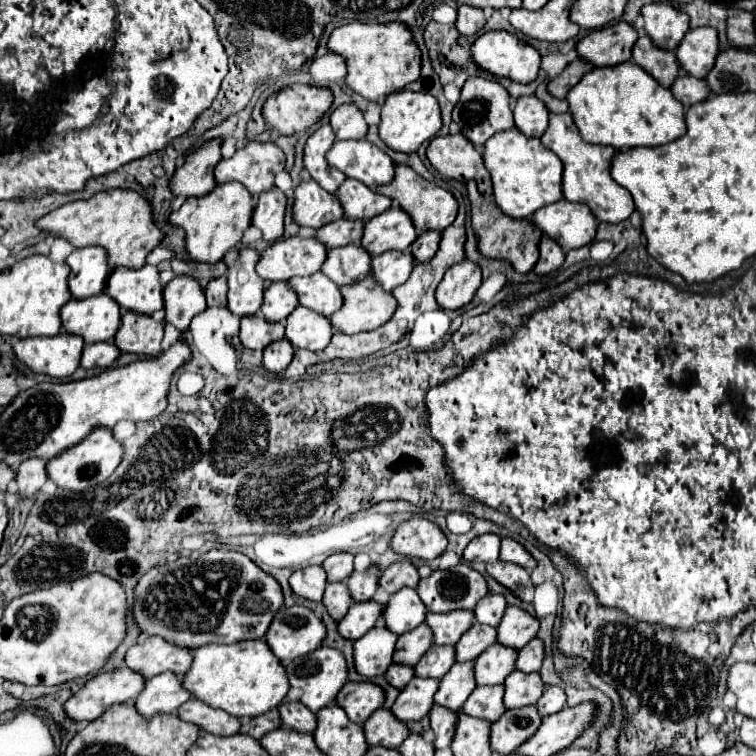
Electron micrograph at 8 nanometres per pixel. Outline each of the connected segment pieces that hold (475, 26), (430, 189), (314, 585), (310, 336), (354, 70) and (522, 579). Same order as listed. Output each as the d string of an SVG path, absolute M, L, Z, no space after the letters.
M459 5L459 17L455 23L457 31L463 35L473 35L477 31L481 31L485 27L485 17L483 11L477 7L469 7L469 5Z
M397 165L393 181L389 185L377 187L377 193L387 195L393 201L397 201L401 205L401 209L409 213L409 217L413 219L413 223L419 231L427 231L427 229L441 229L443 231L445 227L449 227L453 223L453 219L457 215L457 199L449 191L445 191L445 189L437 187L435 183L429 183L427 179L417 175L407 165Z
M305 567L297 569L289 577L291 591L297 597L309 599L309 601L321 601L323 599L323 589L327 585L327 573L323 567Z
M297 307L285 321L285 337L301 349L319 351L325 349L333 337L333 325L329 317L315 313L307 307Z
M401 21L347 23L331 33L329 49L347 59L347 85L369 101L401 91L405 85L417 81L421 73L421 51L413 41L413 33Z
M497 561L497 563L493 563L493 565L487 565L487 573L489 573L497 583L501 583L503 587L507 587L507 589L509 589L515 597L519 597L521 601L525 601L525 603L531 603L531 601L533 601L535 587L533 587L533 583L531 583L529 573L527 573L523 567Z

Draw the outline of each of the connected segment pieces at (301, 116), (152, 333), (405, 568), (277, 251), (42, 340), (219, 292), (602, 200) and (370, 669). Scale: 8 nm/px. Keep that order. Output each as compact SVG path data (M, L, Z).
M295 83L265 101L263 117L279 135L305 133L325 115L331 103L333 93L329 89Z
M127 311L121 319L121 327L115 337L115 345L121 353L139 353L155 357L161 353L163 321L155 321L151 315Z
M407 559L389 565L379 577L379 587L383 587L387 593L397 593L403 587L415 589L417 583L419 583L419 573Z
M299 235L289 237L289 239L279 239L275 241L261 257L261 261L257 263L257 273L259 277L263 277L265 281L285 281L297 275L311 275L311 271L319 271L323 261L327 259L327 247L323 247L321 241L317 241L315 237L303 239Z
M57 333L53 337L27 337L15 343L17 359L33 369L51 377L69 377L81 361L85 341L73 333Z
M219 277L207 285L207 305L209 307L227 307L227 279Z
M571 113L549 117L549 129L541 137L541 143L559 155L563 161L563 197L575 203L583 203L591 209L591 213L597 217L597 221L605 223L621 223L629 219L629 215L635 209L633 197L627 189L623 189L619 183L611 177L611 159L617 153L613 147L603 145L591 145L583 141Z
M373 627L363 639L357 639L353 643L353 663L357 673L365 679L383 675L391 665L395 641L397 635L385 627Z

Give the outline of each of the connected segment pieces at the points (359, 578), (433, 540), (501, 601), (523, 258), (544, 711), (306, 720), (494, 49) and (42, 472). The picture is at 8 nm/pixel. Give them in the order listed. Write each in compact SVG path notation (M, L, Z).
M355 571L347 579L347 587L349 587L349 593L351 593L355 603L371 601L373 593L377 591L377 575L375 573L357 573Z
M411 517L403 521L397 525L391 537L391 549L403 557L419 557L431 561L439 557L445 547L447 539L443 531L423 517Z
M487 595L473 609L475 621L481 623L481 625L497 627L499 621L501 621L501 617L503 617L505 607L507 607L507 603L505 603L505 597L503 595Z
M469 181L467 183L467 193L469 193L469 201L471 201L471 223L473 223L473 229L475 229L475 235L477 235L477 245L479 245L479 251L485 255L485 257L491 257L491 259L507 259L513 263L513 267L519 271L519 273L527 273L535 267L537 259L539 259L539 239L541 239L541 233L531 225L531 221L511 221L505 213L501 213L501 209L495 205L493 199L485 199L479 191L477 191L477 183L475 181Z
M547 687L541 699L537 701L537 709L541 717L553 715L565 707L565 693L561 687Z
M283 703L279 707L281 713L281 725L289 727L293 731L301 731L301 733L311 733L317 725L315 713L311 713L305 705L297 703Z
M487 31L471 47L475 63L497 77L509 77L517 83L537 79L541 67L539 51L527 41L507 31Z
M39 457L27 459L27 461L23 461L23 465L19 465L15 481L17 481L19 493L23 497L29 497L43 487L43 483L47 481L45 465L47 465L47 461L39 461Z

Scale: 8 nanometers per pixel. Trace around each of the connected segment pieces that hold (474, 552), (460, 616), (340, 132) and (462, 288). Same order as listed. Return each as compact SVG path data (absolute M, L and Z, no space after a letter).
M487 533L481 537L475 537L463 551L463 561L467 563L487 563L499 559L499 543L501 537Z
M427 613L425 623L433 631L433 645L455 645L471 627L473 613Z
M353 103L341 105L331 113L331 127L337 139L365 139L369 129L363 111L357 109Z
M465 259L447 269L443 281L437 287L435 297L443 309L455 311L465 307L473 299L479 285L481 285L481 267Z

